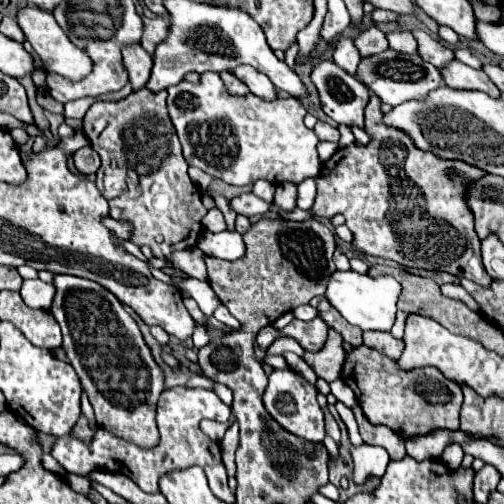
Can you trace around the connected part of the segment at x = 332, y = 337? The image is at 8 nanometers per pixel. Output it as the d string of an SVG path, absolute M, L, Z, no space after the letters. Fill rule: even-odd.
M329 328L329 336L327 336L325 346L321 350L317 350L317 352L305 350L303 360L313 368L313 372L319 378L331 382L331 380L337 380L341 376L345 356L347 356L347 352L343 348L343 338L339 336L339 332Z

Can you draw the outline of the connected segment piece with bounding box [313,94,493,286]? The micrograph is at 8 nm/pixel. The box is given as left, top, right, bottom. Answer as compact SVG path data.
M371 94L371 100L365 108L365 130L371 140L367 146L357 142L341 148L327 160L317 176L317 198L313 204L315 216L331 218L331 214L343 214L347 228L353 232L353 248L367 254L393 260L403 268L425 268L425 270L443 270L453 276L469 278L481 286L491 284L491 276L481 264L479 236L475 234L475 216L467 202L469 184L483 178L483 172L477 166L471 166L461 160L439 158L433 152L415 148L409 134L399 128L387 126L383 122L379 96Z

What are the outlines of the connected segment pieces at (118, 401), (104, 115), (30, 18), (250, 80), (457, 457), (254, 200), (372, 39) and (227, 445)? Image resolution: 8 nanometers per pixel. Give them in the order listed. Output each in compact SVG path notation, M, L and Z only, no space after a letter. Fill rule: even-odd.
M59 274L53 284L57 294L51 314L63 332L61 348L89 396L97 426L139 448L153 448L159 444L155 408L165 388L165 374L145 344L137 322L107 288L93 280Z
M143 88L119 102L97 100L83 118L83 132L101 158L95 184L109 202L109 216L131 222L131 242L149 246L157 258L193 248L203 232L201 220L207 214L201 204L201 190L187 174L187 162L169 120L165 98L165 90L155 94ZM97 128L105 130L97 136Z
M27 6L21 8L17 14L17 22L25 34L25 38L29 40L29 44L33 46L33 50L39 54L41 62L43 62L43 70L45 72L55 72L71 82L79 82L85 76L91 74L93 70L93 62L89 58L89 54L81 48L75 48L75 44L67 38L67 34L59 28L57 20L51 16L51 12L43 12L41 8L35 6Z
M237 66L237 68L231 68L229 72L235 74L239 80L243 80L253 94L257 94L257 96L261 96L265 100L275 98L273 82L267 76L263 76L259 70L255 70L251 66Z
M449 444L443 454L441 454L441 460L451 468L451 470L457 470L461 466L461 460L463 460L463 448L459 444Z
M241 194L241 196L235 196L229 200L231 208L237 212L237 214L243 214L247 218L255 216L255 214L265 214L269 210L269 204L265 200L259 200L255 194Z
M375 26L369 28L369 30L363 30L363 32L355 38L355 46L357 46L361 58L375 56L375 54L379 54L379 52L383 52L383 50L389 48L385 34L383 34L379 28L375 28Z
M233 422L223 440L221 440L221 454L223 454L223 464L227 468L227 474L231 480L235 480L235 448L237 448L237 434L239 434L239 424Z

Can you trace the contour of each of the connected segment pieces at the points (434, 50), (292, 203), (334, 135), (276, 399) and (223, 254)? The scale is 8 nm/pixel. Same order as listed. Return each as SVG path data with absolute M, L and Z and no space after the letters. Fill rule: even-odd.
M413 30L413 36L417 38L419 44L419 56L423 56L423 60L427 60L429 64L435 64L437 68L445 68L449 62L455 60L453 50L445 48L441 42L433 40L423 30Z
M283 182L275 190L275 206L283 212L291 212L297 208L297 184Z
M318 121L314 127L319 140L329 140L329 142L337 142L339 140L339 130L329 126L327 122Z
M291 368L287 370L273 370L269 374L269 384L263 394L263 402L267 412L289 432L311 440L311 442L323 442L325 438L325 428L323 428L323 410L317 402L317 390L301 378L297 372Z
M203 232L197 244L207 256L215 256L221 260L239 260L245 256L245 242L239 232Z

